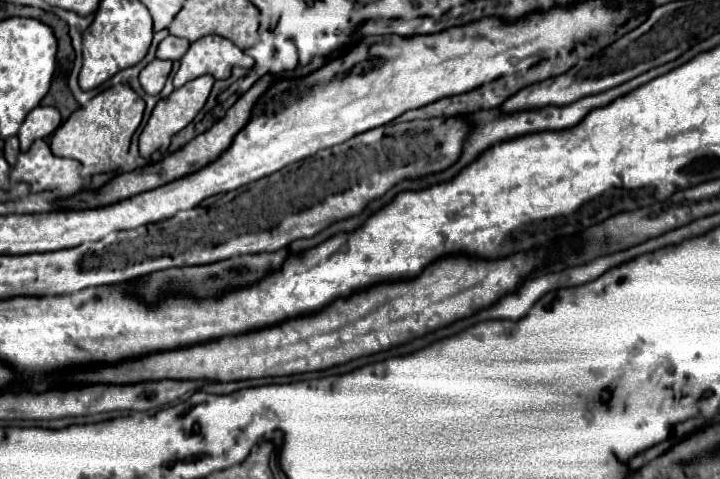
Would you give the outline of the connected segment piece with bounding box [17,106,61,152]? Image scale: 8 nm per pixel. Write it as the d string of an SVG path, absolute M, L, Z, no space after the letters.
M37 106L27 114L19 128L19 144L21 152L27 152L27 148L33 144L37 138L49 138L57 128L61 126L61 116L57 108L53 106Z

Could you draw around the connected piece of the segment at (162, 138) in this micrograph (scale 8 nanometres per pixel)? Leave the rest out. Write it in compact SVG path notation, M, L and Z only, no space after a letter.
M199 76L199 78L191 80L191 82L187 82L185 86L181 86L179 90L173 90L169 94L169 98L157 102L157 106L151 112L149 122L145 124L145 128L143 128L141 136L139 136L139 152L141 152L143 158L149 158L155 150L161 148L161 144L167 144L173 134L177 134L179 130L183 130L197 116L197 112L207 102L207 96L209 96L209 92L213 88L213 82L215 80L211 76Z

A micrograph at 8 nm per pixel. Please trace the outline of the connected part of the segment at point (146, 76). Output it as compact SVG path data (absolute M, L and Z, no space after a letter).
M155 58L149 62L141 74L139 74L139 84L147 94L159 94L161 88L165 86L165 80L171 72L171 60L159 60Z

